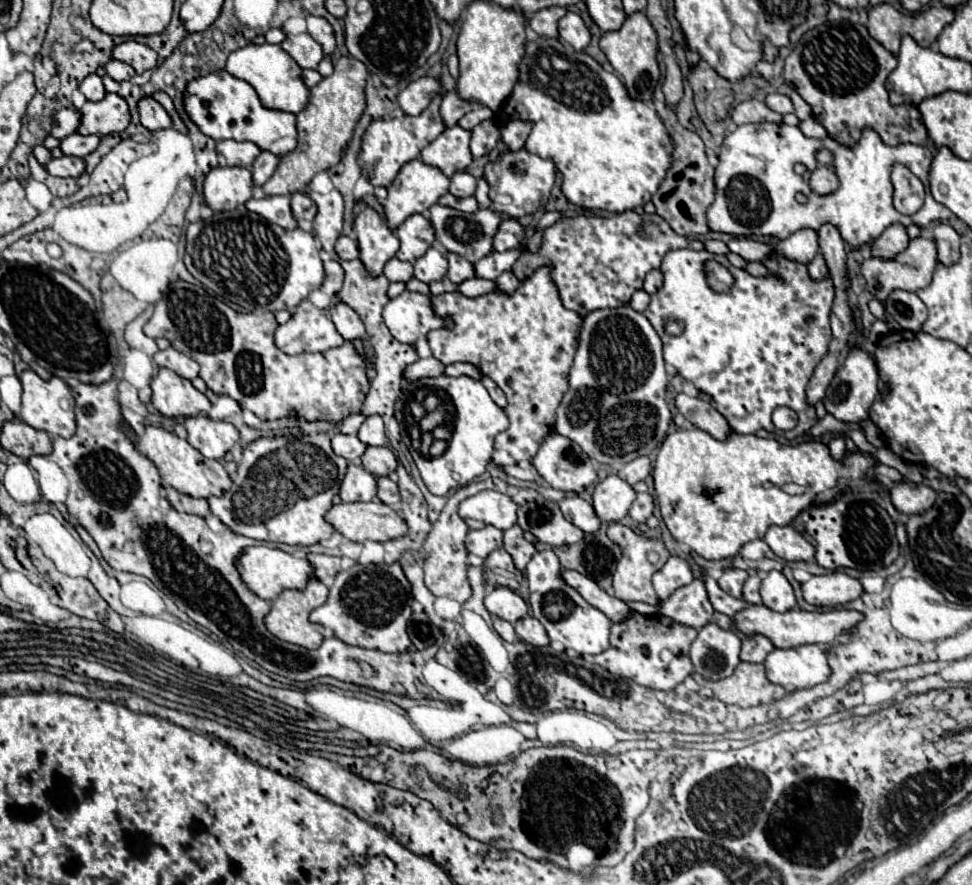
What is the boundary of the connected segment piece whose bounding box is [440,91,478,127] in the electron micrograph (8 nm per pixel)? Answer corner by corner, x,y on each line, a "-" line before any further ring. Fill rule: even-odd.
448,91
448,93
442,97
440,115
442,115
444,123
446,123
448,127
452,127
452,125
458,123
458,119
460,119
466,111
472,111
472,109
476,109
476,107
478,107
478,103
462,99
456,91

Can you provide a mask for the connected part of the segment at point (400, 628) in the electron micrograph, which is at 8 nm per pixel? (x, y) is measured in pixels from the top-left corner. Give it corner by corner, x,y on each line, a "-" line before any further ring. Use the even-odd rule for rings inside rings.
356,563
354,567
346,569
346,571
340,571
334,579
334,585
330,587
330,595
328,595
328,601
320,607
316,607
312,613
310,613
310,621
312,623
318,623
318,625
324,625
328,629
332,629
334,637
342,639
344,643
348,645
358,645
358,647
364,647
364,649
380,649
384,653
402,653
406,651
412,643
410,643
410,637
408,637
408,621
410,621
410,615
412,615
412,609
410,609
410,603
408,599
412,597
412,587
400,567
400,563
392,563
392,565
360,565

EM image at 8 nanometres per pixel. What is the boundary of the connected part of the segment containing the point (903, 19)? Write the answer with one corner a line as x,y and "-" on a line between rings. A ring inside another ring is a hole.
876,5
868,11
868,31
870,35
882,43
890,53
898,55
898,47
900,47
900,39
902,35
910,35
914,37
918,43
922,43
922,47
930,47
936,37
940,35
940,31
954,19
954,9
952,7
928,7
924,11
916,13
900,13
898,9
894,9
892,5

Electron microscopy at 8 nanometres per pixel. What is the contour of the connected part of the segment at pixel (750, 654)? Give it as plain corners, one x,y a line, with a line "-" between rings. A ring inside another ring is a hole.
744,635
740,659
748,661
748,663
762,663
772,649
774,649
774,645
768,637
764,637
764,635

